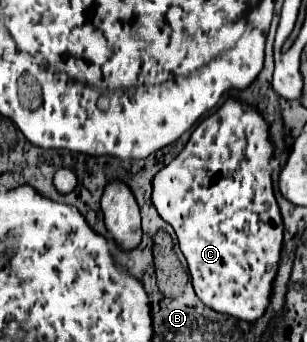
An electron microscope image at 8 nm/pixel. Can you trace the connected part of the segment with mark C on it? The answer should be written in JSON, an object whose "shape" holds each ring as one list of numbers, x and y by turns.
{"shape":[[228,100,200,122,184,150,152,178,152,204,176,232,198,298,208,308,246,322,260,318,270,304,272,280,282,250,282,218,272,192,270,158,272,144,264,118,248,104]]}

